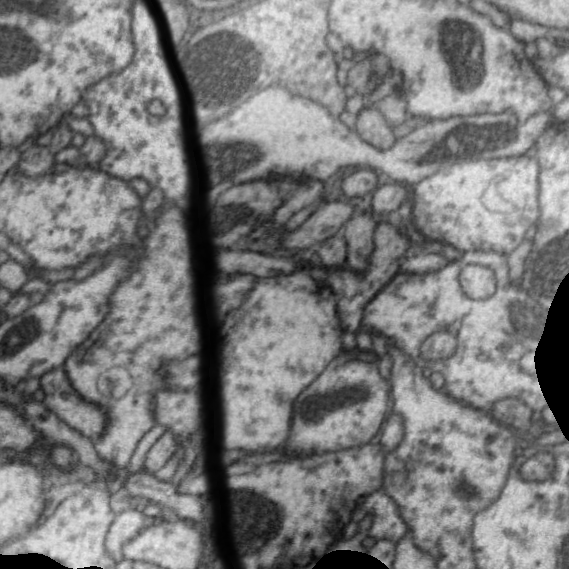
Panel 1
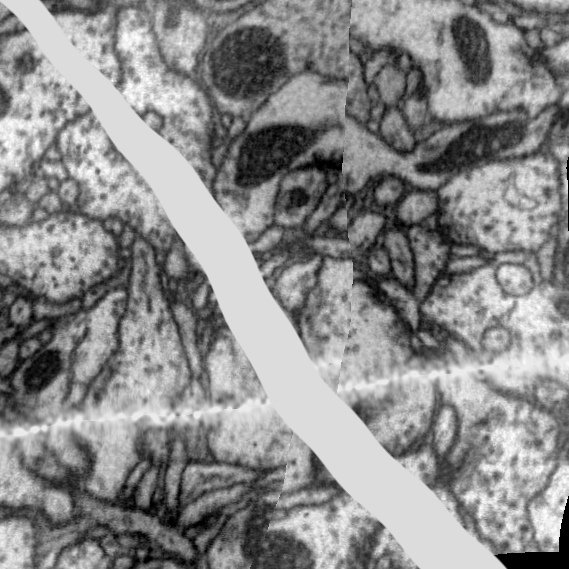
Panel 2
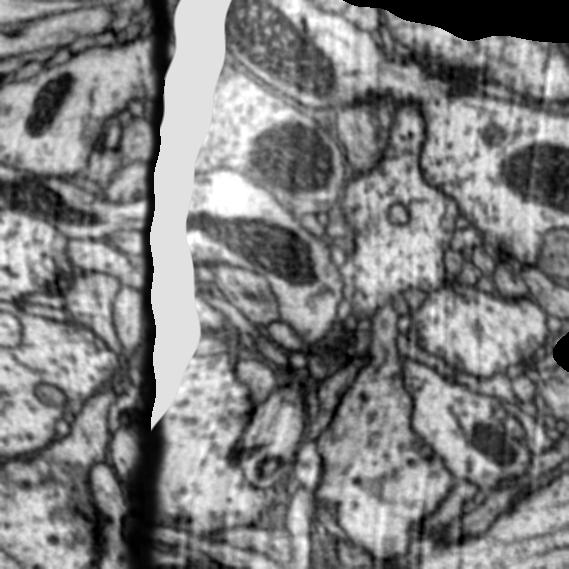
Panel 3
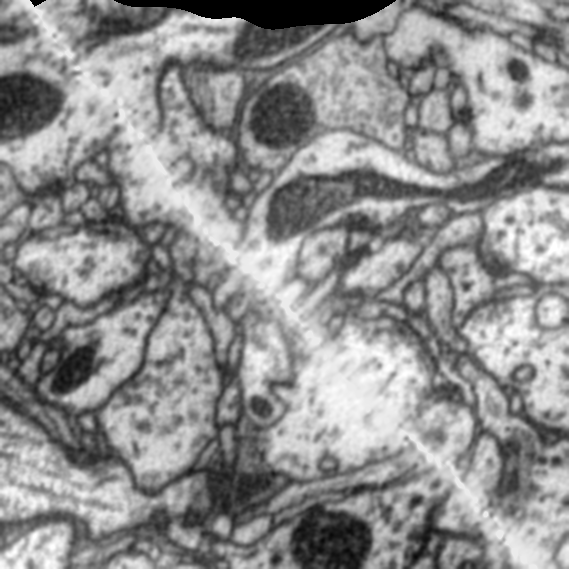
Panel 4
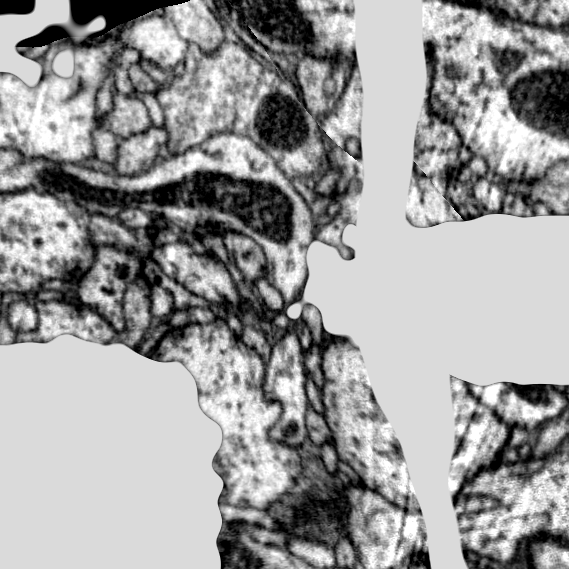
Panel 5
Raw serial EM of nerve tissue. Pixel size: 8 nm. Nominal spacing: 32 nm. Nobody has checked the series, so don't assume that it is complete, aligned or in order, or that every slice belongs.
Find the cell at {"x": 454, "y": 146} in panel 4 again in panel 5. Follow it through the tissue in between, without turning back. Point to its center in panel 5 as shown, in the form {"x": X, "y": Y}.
{"x": 105, "y": 142}

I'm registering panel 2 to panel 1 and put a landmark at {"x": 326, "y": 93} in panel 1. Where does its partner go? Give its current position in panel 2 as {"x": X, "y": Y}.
{"x": 353, "y": 101}

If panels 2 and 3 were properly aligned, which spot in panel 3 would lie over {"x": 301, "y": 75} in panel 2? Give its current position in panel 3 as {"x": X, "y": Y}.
{"x": 230, "y": 171}

